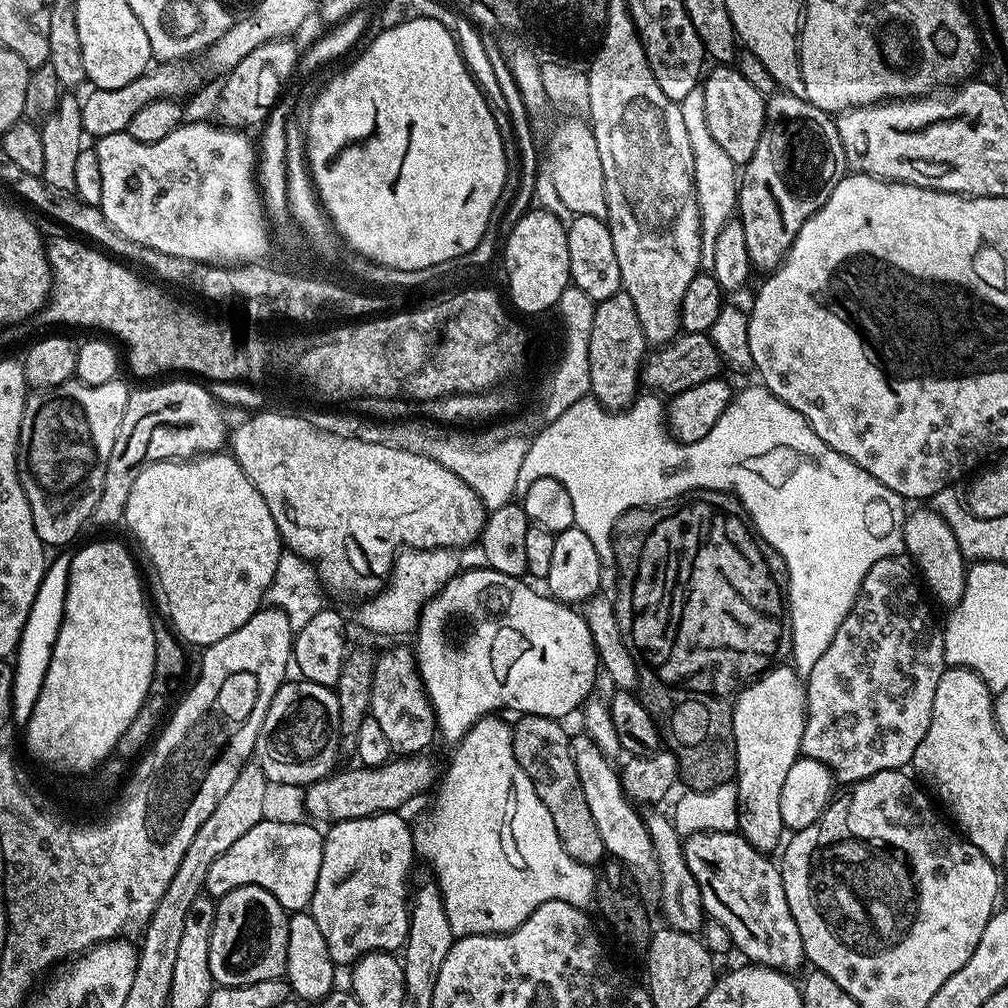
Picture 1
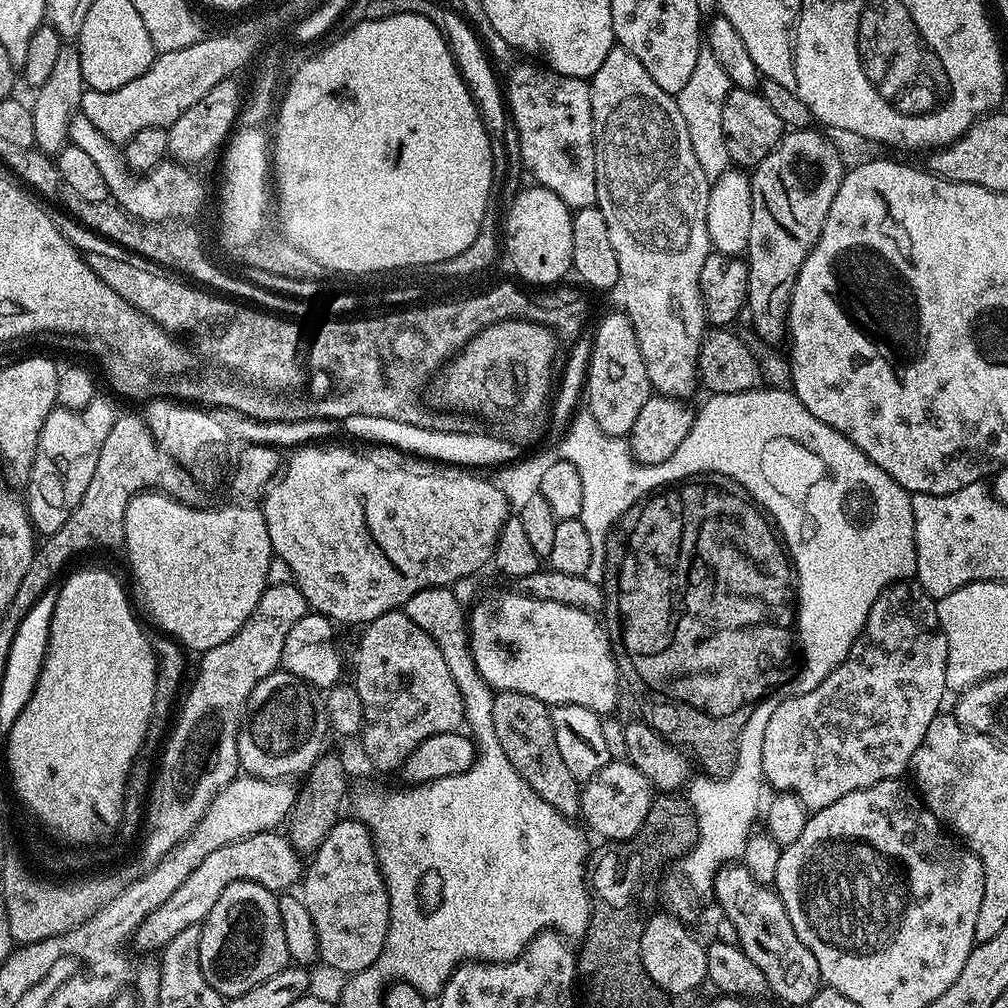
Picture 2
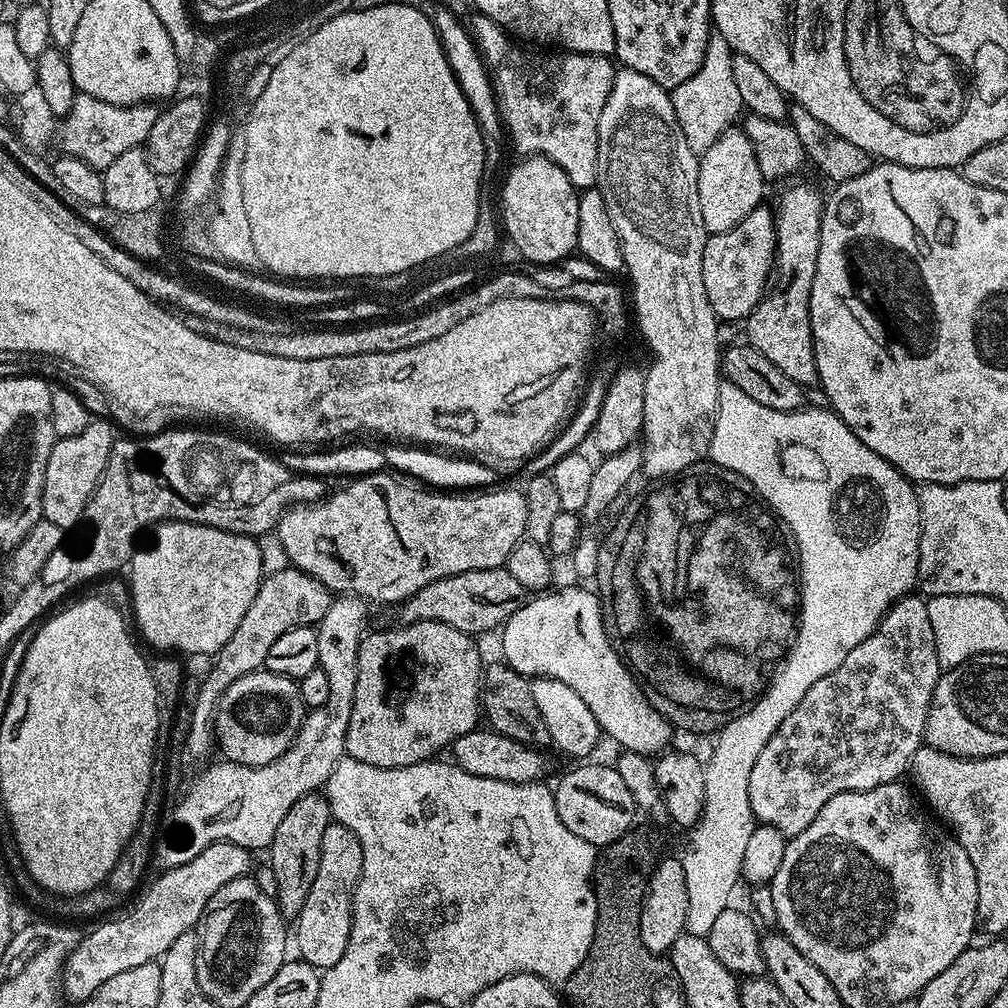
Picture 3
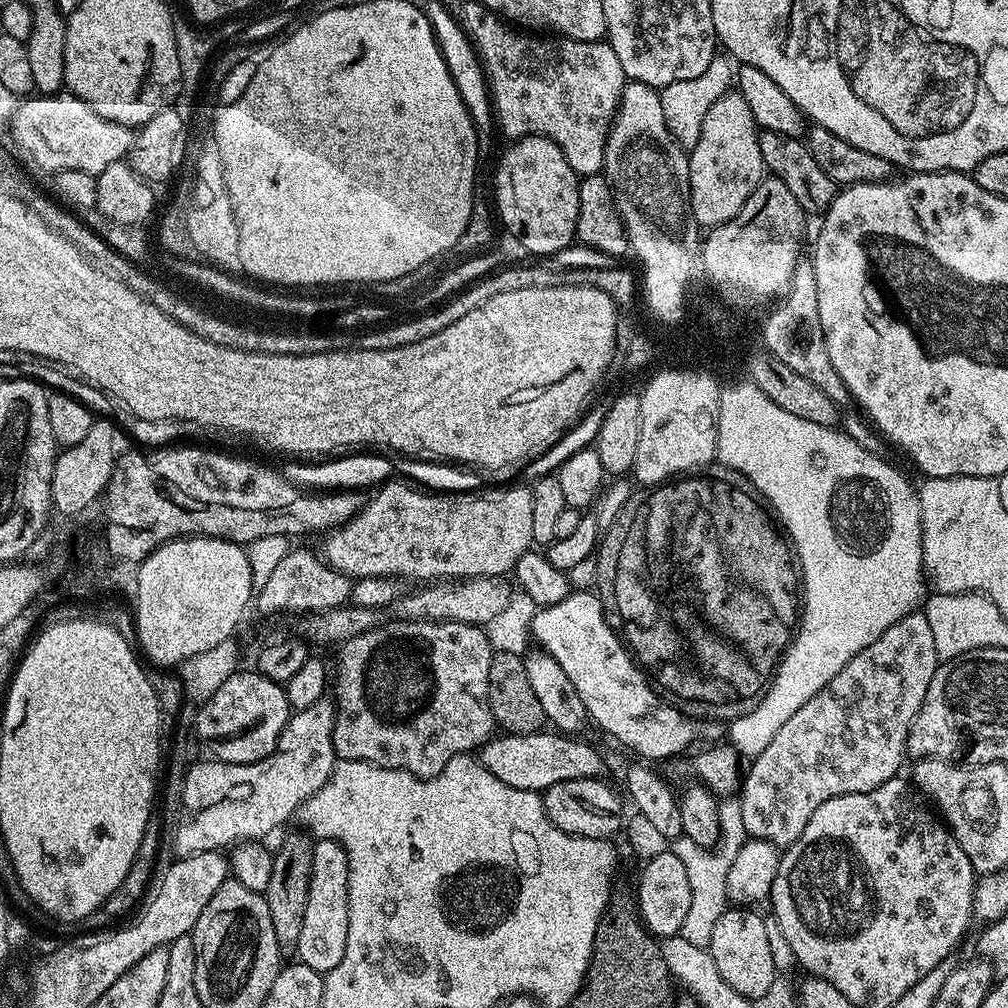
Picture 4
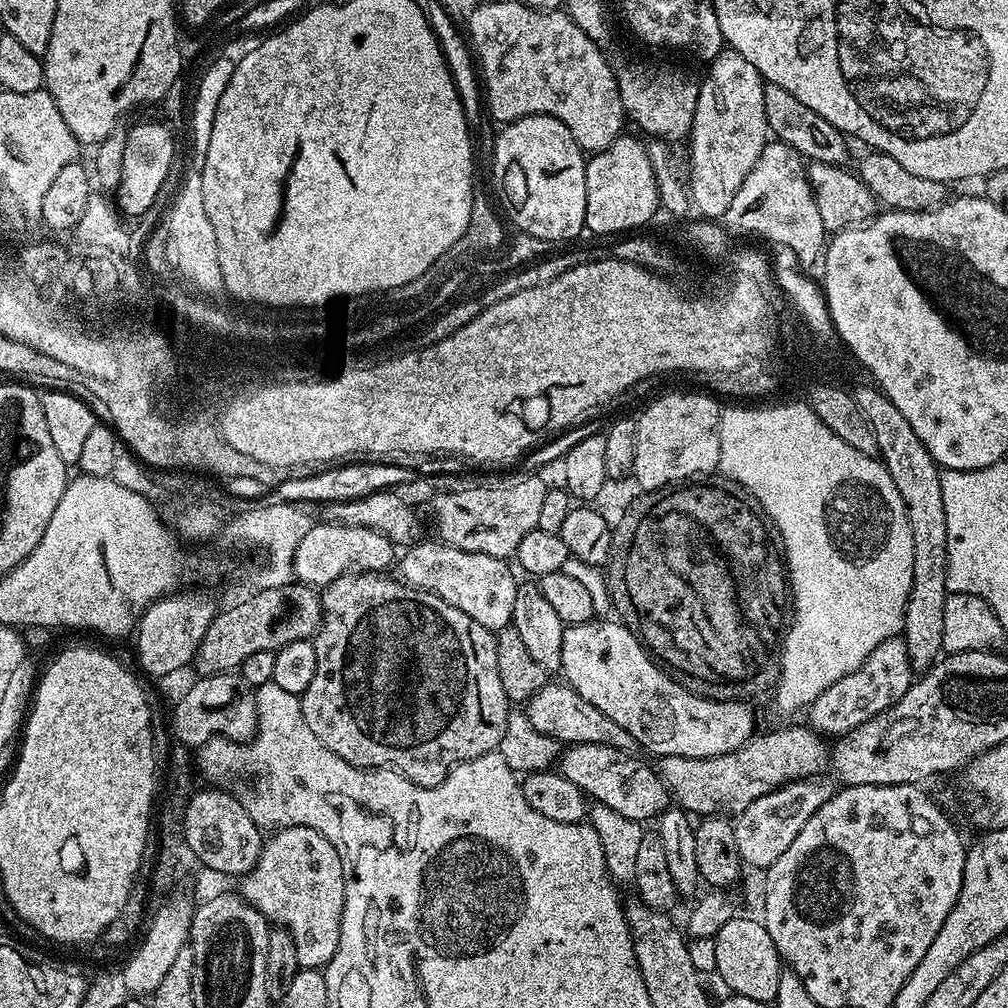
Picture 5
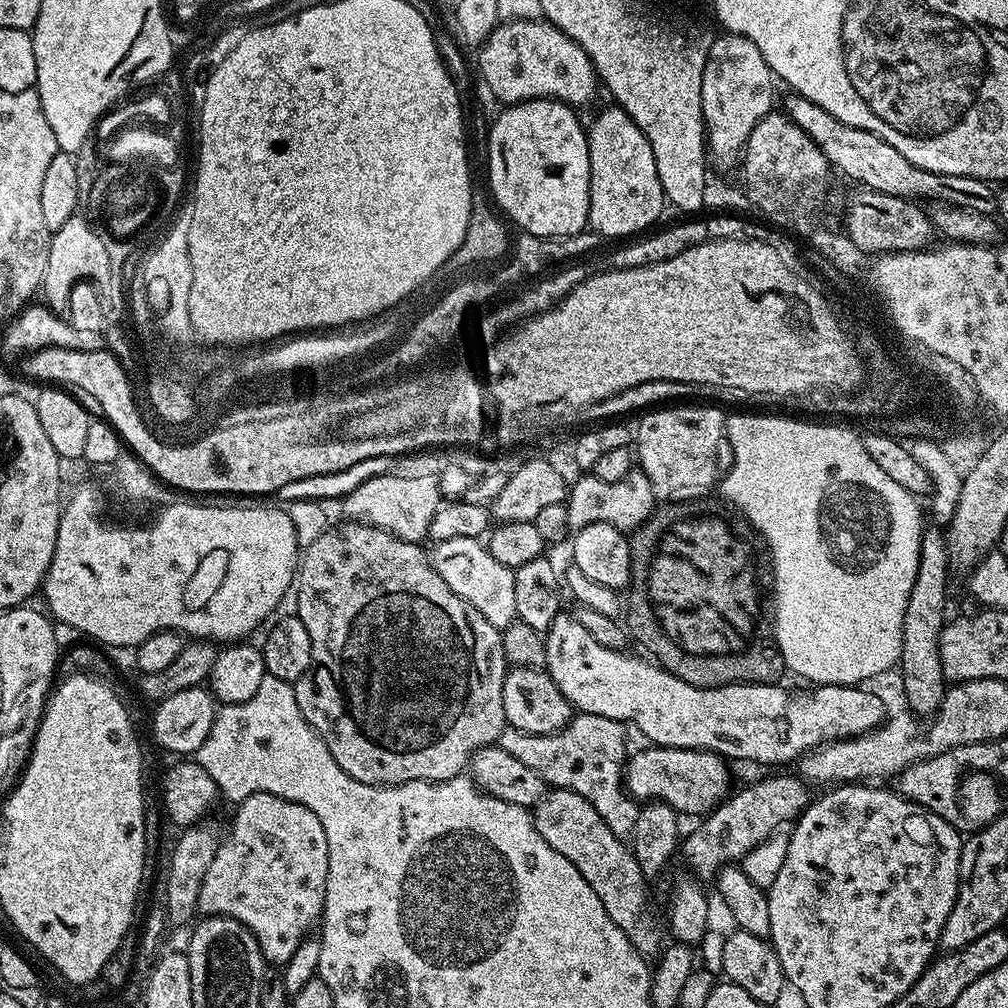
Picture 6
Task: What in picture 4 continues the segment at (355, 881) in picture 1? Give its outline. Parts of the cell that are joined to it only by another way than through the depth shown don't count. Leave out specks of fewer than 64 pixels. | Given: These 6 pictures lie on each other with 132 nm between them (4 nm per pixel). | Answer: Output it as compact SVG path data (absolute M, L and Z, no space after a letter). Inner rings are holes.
M316 840L312 850L312 873L306 898L306 918L302 921L302 934L298 934L295 955L299 963L310 966L310 970L326 974L342 962L346 954L348 933L348 859L344 848L337 840Z

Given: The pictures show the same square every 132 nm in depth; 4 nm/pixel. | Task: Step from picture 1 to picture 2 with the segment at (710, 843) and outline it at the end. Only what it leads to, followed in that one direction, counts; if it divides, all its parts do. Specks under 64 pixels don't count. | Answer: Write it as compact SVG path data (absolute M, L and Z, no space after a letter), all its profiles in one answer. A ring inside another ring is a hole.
M742 864L725 865L716 872L712 891L723 912L738 932L738 946L764 974L768 990L788 1004L805 1006L820 991L822 981L814 954L794 934L790 914L773 887L759 883Z

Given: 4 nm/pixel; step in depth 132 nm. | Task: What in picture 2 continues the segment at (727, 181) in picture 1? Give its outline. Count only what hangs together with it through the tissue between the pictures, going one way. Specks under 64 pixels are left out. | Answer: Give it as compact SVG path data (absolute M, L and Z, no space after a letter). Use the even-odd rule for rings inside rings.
M704 46L698 54L698 62L694 62L694 70L686 86L675 93L676 105L678 110L682 110L682 119L690 134L690 146L694 146L694 158L698 158L698 166L702 166L702 174L706 174L709 181L717 180L730 168L726 134L722 134L722 106L726 106L726 98L732 93L732 89L726 70L722 70L718 58L714 58L712 51Z

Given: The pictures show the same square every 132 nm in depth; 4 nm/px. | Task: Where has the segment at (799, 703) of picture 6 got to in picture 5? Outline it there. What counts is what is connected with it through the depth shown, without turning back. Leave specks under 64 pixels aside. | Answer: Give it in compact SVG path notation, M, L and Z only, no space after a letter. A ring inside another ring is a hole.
M600 619L565 627L560 663L562 676L568 687L582 694L590 706L598 706L606 718L614 718L622 730L636 739L641 749L653 752L656 758L710 758L738 750L752 739L757 728L751 703L697 696L679 679L669 675L625 624L615 619Z

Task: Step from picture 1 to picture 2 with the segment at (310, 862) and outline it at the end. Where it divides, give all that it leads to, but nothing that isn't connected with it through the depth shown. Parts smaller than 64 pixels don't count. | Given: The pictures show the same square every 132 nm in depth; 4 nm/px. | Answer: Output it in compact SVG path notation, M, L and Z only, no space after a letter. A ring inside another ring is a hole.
M276 830L256 833L218 847L218 850L206 856L198 870L194 870L194 874L190 874L190 878L186 878L182 886L178 886L178 890L174 890L174 894L170 894L170 898L166 898L166 902L162 902L162 906L158 906L140 923L134 944L142 951L148 952L144 954L152 954L164 948L166 942L170 942L170 938L178 934L178 930L186 930L186 926L203 924L210 910L214 910L214 902L222 898L222 890L226 890L226 886L230 886L236 880L249 880L277 894L291 889L291 884L295 880L297 883L302 876L300 860L301 853L288 841L287 835Z

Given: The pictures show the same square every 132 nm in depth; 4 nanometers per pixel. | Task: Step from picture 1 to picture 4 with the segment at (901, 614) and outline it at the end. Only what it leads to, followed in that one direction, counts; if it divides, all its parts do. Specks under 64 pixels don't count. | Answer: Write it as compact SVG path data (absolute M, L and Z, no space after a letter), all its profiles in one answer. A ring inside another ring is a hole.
M920 610L894 622L876 641L854 654L802 710L797 710L785 722L782 730L774 734L770 746L749 763L752 764L749 768L747 765L738 799L742 806L742 826L746 826L749 837L775 844L781 850L787 849L802 830L806 830L806 822L814 818L814 810L818 810L822 802L846 794L869 792L882 786L882 782L897 779L899 772L896 771L906 760L908 731L926 698L926 690L930 690L930 678L934 678L937 663L934 634L927 615Z

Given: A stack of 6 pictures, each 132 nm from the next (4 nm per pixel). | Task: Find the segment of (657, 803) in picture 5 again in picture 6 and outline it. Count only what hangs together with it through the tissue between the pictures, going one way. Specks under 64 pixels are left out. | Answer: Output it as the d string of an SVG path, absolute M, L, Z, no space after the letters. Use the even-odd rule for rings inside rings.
M644 746L641 752L634 751L627 757L623 768L623 785L629 796L637 802L659 802L668 804L677 814L703 817L712 812L729 795L729 761L716 752L703 752L697 748L662 748Z

